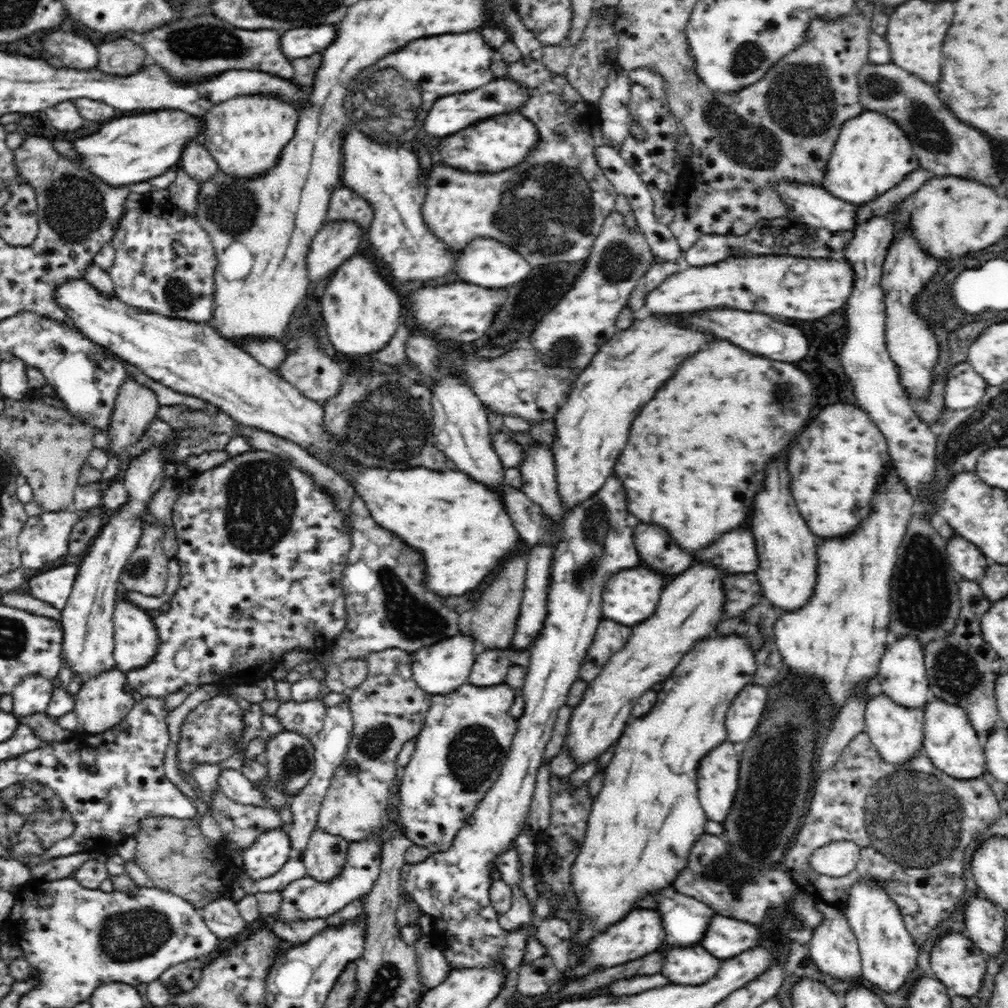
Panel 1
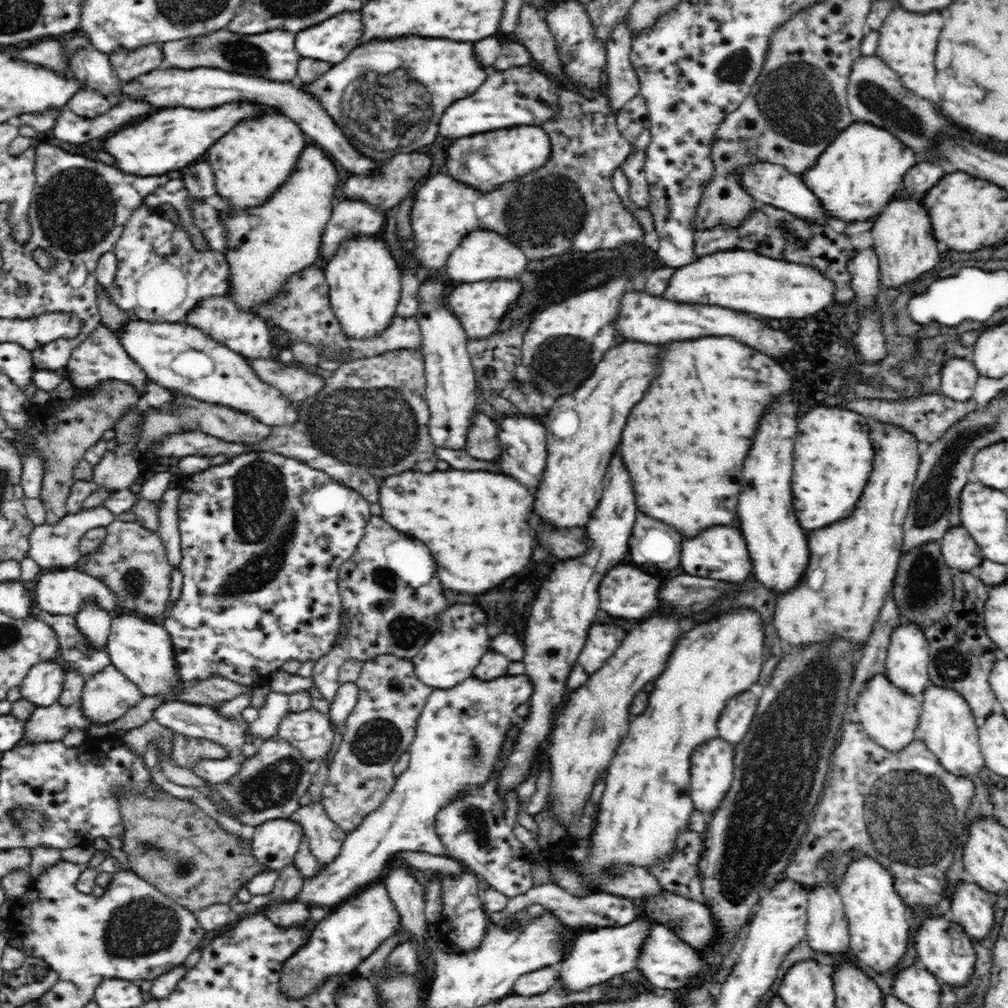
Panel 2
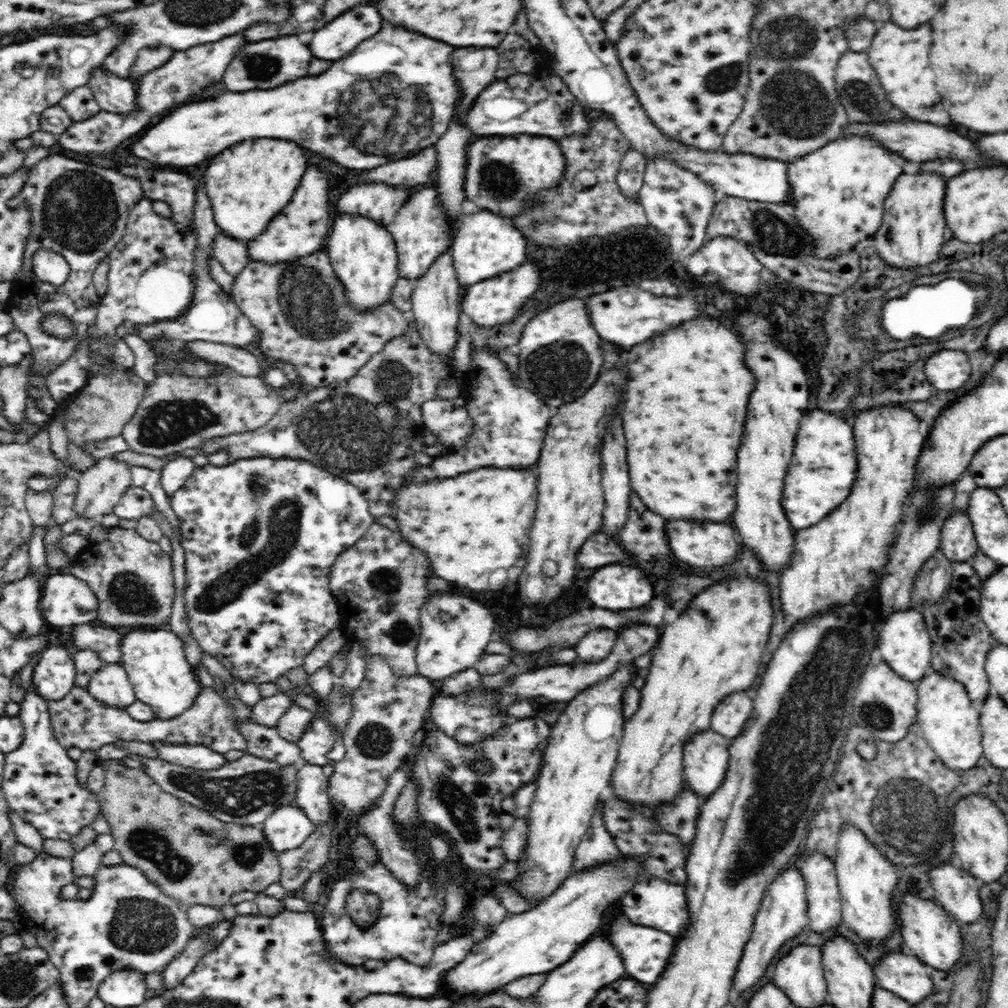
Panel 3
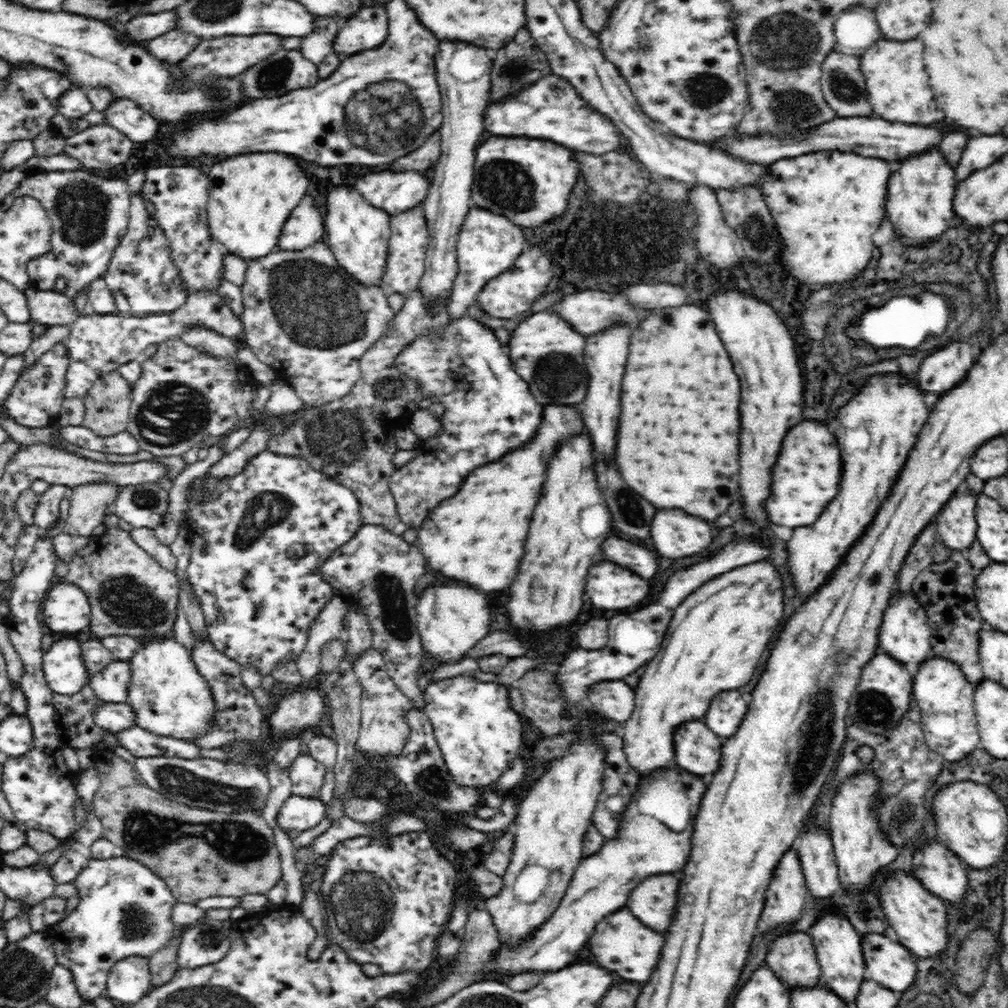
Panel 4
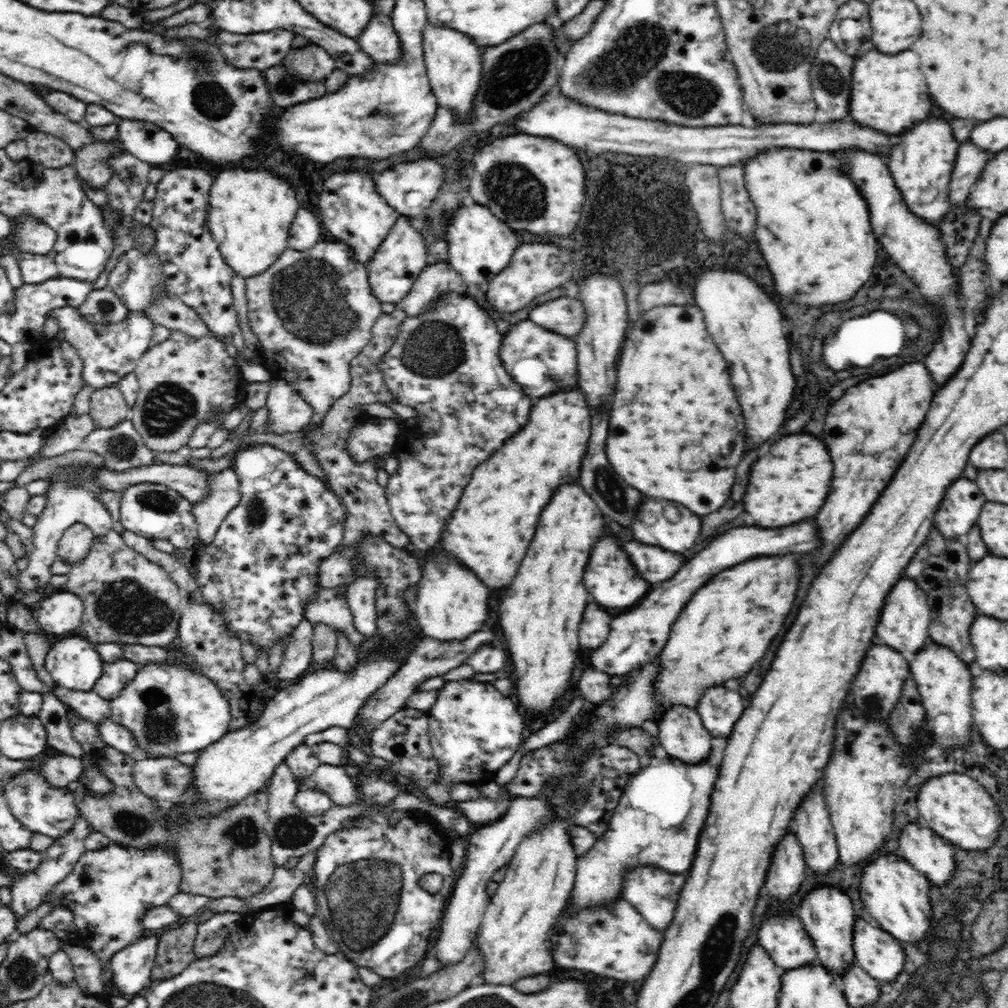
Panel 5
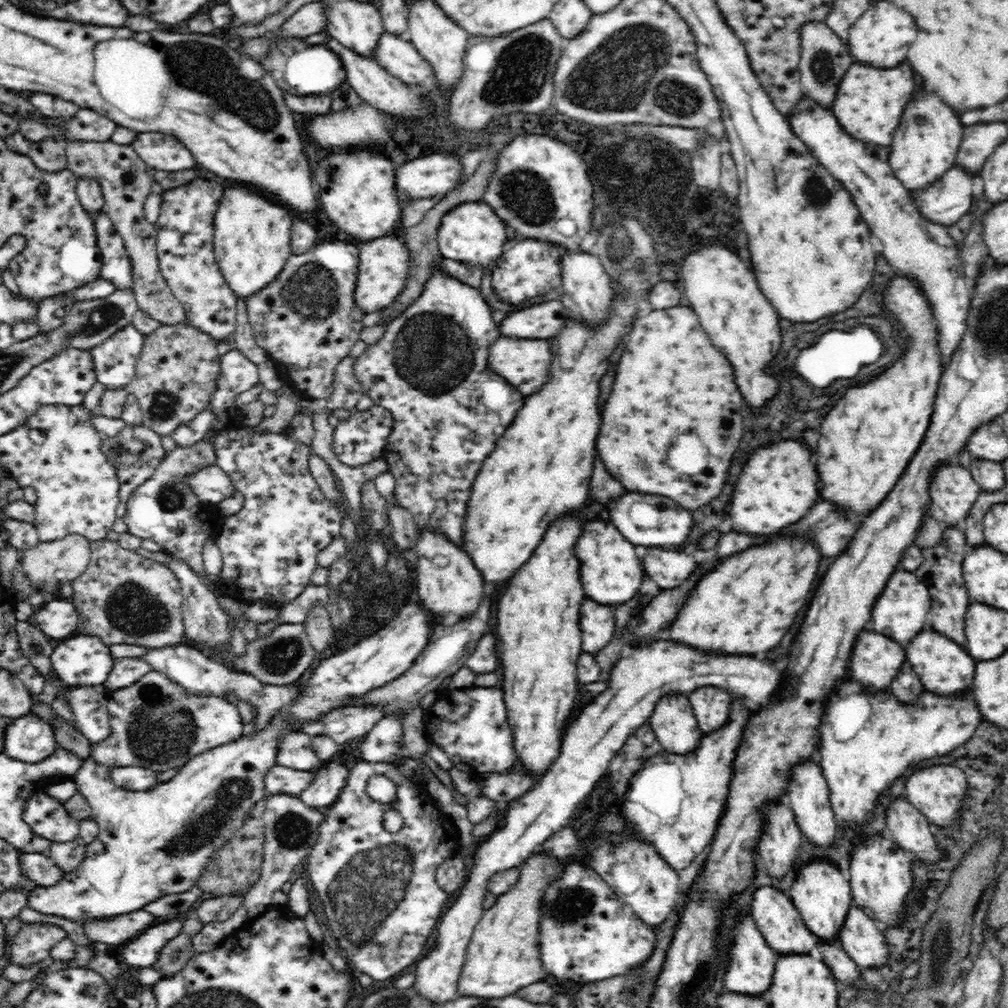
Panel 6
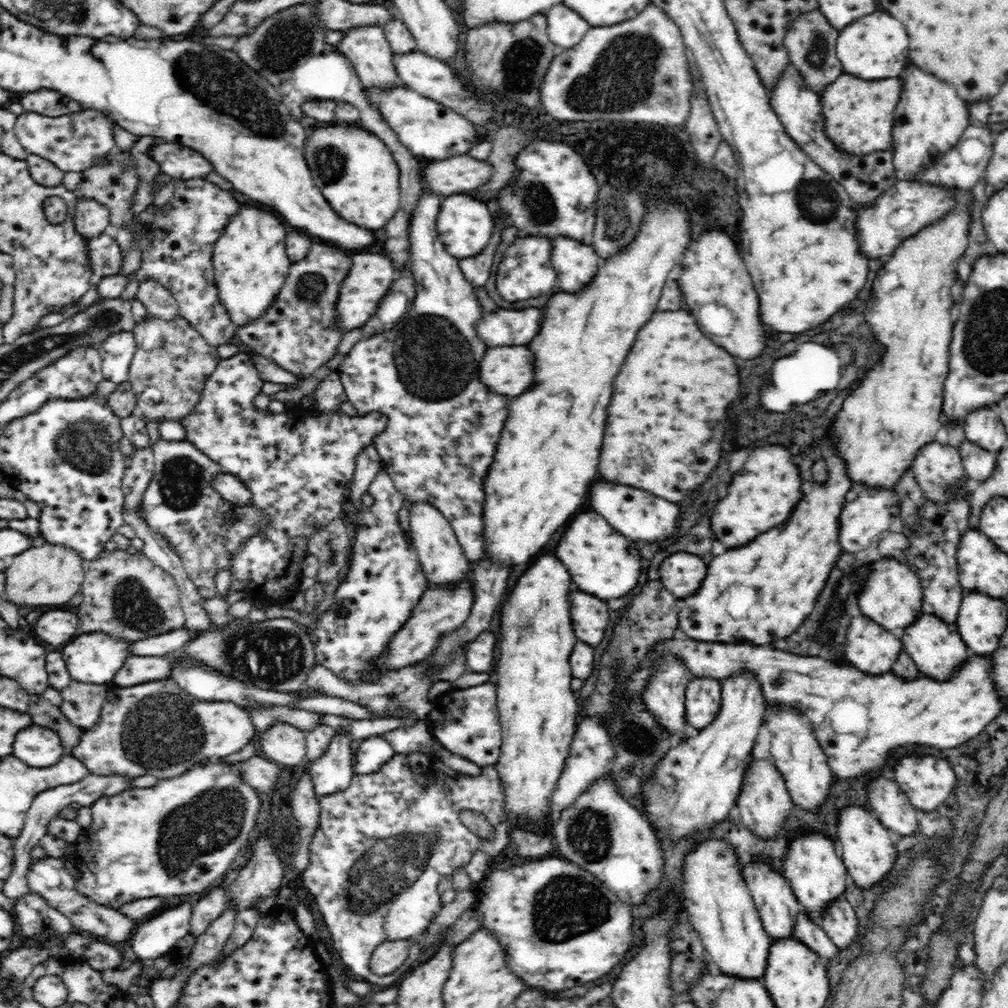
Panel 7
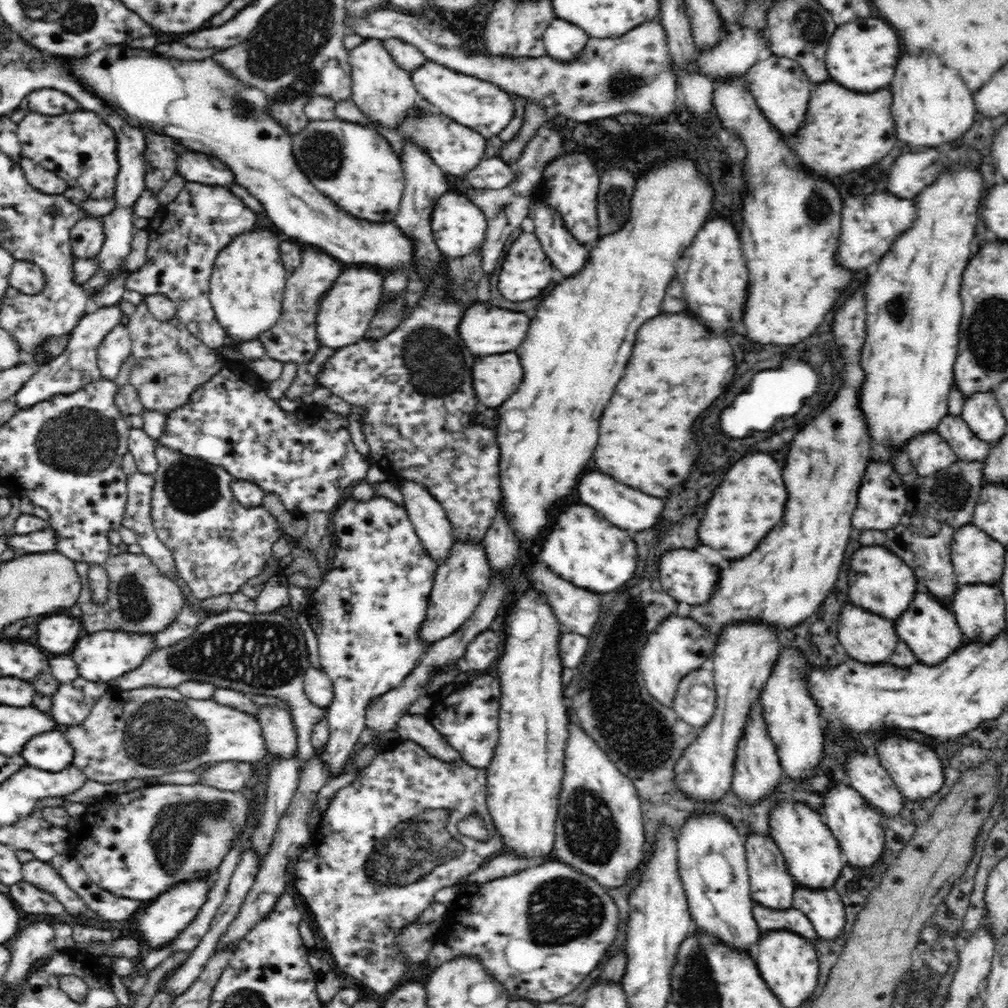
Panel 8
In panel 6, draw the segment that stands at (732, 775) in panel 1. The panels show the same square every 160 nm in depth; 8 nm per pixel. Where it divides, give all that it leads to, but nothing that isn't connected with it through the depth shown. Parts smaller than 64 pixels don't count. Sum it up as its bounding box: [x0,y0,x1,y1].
[649,694,704,756]

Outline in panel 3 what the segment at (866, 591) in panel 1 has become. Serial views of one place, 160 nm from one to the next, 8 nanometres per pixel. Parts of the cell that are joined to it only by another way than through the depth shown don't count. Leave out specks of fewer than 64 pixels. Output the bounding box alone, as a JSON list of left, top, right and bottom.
[780,403,925,622]

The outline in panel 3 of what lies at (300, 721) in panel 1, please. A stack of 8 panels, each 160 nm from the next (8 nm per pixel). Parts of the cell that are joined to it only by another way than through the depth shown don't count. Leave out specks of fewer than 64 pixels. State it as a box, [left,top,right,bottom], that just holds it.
[297,716,336,767]

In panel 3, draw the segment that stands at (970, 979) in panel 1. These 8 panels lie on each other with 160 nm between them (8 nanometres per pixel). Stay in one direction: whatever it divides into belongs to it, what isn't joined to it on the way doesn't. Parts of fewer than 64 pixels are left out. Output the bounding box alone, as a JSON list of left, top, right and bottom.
[898,892,962,970]

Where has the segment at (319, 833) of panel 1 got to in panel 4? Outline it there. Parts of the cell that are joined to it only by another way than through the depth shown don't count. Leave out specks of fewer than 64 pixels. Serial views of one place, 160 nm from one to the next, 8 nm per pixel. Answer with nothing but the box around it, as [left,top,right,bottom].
[289,755,329,798]

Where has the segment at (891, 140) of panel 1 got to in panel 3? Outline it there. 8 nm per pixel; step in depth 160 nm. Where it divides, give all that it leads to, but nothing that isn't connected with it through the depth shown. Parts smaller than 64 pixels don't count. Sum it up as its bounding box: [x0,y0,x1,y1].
[785,138,905,261]

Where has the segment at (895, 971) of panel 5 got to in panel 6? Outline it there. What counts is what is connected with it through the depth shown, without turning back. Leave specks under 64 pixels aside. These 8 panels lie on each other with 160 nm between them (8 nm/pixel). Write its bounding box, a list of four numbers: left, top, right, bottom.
[840,904,888,968]

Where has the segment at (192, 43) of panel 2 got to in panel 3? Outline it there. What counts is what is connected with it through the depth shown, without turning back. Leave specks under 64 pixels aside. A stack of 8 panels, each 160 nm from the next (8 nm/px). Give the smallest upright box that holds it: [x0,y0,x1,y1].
[222,35,314,93]

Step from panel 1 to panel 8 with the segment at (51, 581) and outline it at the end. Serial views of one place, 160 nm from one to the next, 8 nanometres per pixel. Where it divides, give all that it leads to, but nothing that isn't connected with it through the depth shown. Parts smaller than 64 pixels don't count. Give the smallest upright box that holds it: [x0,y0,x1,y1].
[35,612,85,656]

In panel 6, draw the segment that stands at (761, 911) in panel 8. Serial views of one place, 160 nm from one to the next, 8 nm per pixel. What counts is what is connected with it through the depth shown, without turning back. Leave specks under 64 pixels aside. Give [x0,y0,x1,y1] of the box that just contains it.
[808,939,858,984]

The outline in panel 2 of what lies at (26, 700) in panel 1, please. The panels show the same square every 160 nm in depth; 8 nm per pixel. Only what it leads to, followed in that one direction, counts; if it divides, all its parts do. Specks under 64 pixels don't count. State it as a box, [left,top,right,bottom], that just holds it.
[20,659,67,707]

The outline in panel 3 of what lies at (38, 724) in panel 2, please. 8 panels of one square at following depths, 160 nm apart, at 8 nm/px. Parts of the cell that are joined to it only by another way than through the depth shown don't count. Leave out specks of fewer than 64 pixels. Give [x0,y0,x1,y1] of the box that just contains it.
[48,681,254,754]

